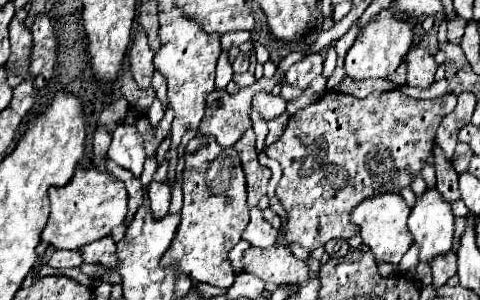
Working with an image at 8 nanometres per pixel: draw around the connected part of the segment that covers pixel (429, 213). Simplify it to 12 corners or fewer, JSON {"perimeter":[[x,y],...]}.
{"perimeter":[[439,191],[417,199],[407,225],[421,263],[451,251],[453,213]]}

